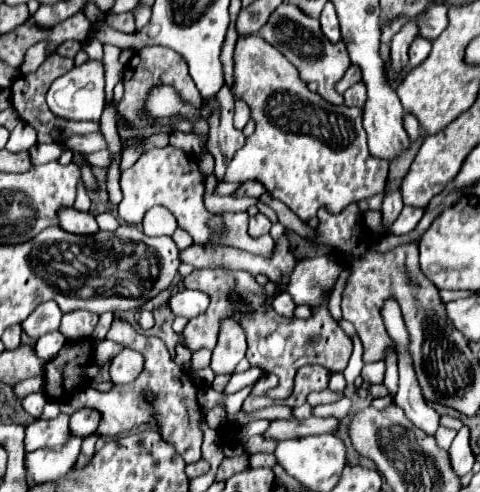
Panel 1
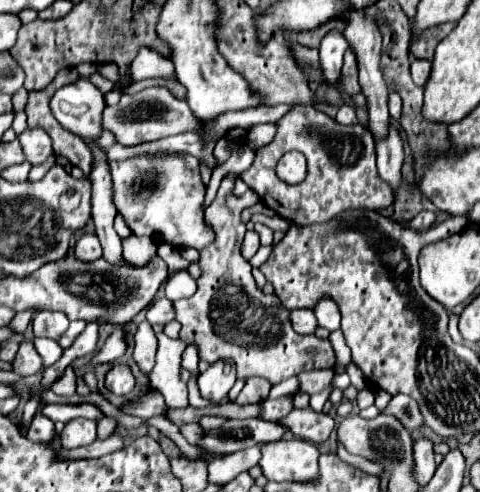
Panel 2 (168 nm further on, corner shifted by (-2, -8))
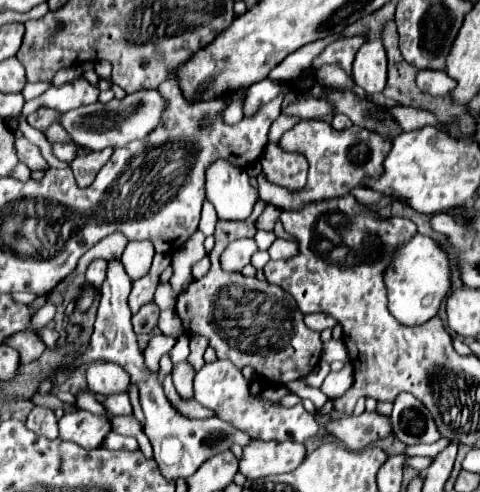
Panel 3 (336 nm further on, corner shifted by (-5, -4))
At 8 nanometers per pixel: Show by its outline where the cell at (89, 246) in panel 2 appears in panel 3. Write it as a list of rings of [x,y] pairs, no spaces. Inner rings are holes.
[[[94,260],[86,270],[86,284],[100,290],[106,280],[106,268],[108,268],[108,264],[104,260]]]

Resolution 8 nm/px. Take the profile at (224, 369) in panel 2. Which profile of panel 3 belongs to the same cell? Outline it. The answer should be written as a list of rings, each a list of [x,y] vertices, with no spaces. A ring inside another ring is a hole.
[[[216,360],[212,364],[204,364],[194,378],[194,400],[204,408],[212,410],[214,416],[232,424],[236,430],[246,432],[256,440],[274,440],[274,442],[306,442],[314,438],[320,430],[320,424],[314,414],[306,412],[302,404],[286,408],[280,402],[270,402],[258,398],[250,392],[250,382],[242,376],[242,372],[230,360]]]

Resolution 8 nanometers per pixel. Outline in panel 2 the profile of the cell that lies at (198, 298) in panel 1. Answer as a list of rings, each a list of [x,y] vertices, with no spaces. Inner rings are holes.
[[[157,298],[147,310],[147,322],[151,326],[165,326],[171,320],[175,320],[173,302],[167,298]]]

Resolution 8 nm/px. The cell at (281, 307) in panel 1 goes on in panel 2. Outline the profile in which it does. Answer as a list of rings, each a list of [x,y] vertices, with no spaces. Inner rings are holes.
[[[309,308],[291,310],[289,318],[291,318],[293,330],[295,330],[297,334],[313,334],[315,328],[317,328],[317,320],[315,320],[315,316],[313,316],[313,310],[309,310]]]

